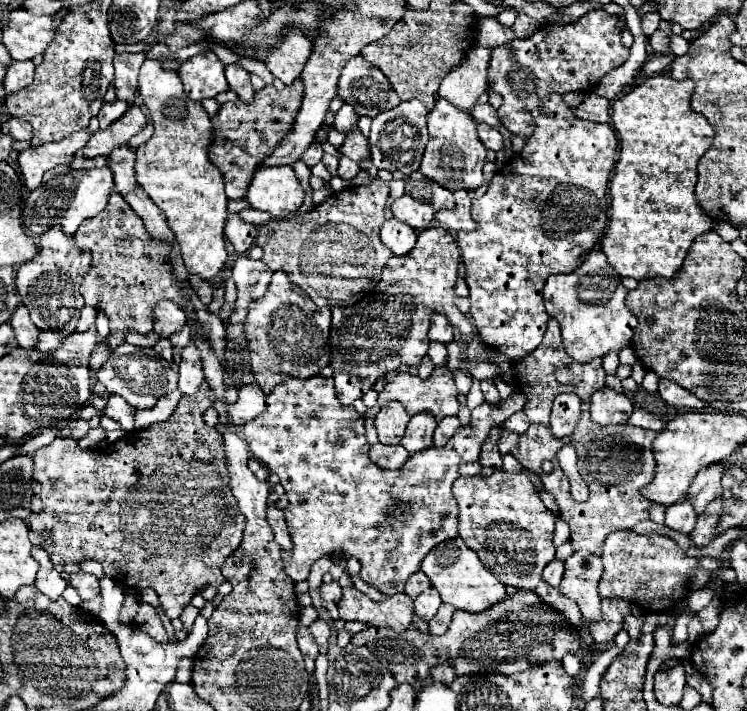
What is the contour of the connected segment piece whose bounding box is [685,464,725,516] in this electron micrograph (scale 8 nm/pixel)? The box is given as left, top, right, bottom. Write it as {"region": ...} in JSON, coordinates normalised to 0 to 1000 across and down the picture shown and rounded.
{"region":[[[954,653],[944,661],[938,661],[938,667],[933,667],[933,672],[928,672],[925,684],[922,684],[922,695],[917,698],[925,709],[930,723],[936,726],[944,712],[957,703],[968,689],[965,689],[965,669],[968,669],[971,655],[968,653]]]}

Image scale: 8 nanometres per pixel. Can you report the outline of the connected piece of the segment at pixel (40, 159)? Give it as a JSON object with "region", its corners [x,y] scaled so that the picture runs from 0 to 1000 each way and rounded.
{"region":[[[114,183],[95,188],[92,194],[84,194],[82,200],[68,200],[60,205],[52,205],[47,211],[33,211],[25,217],[25,233],[33,253],[33,262],[39,267],[47,267],[55,259],[55,250],[63,239],[79,233],[79,231],[95,231],[100,214],[106,208],[114,208],[122,188]]]}

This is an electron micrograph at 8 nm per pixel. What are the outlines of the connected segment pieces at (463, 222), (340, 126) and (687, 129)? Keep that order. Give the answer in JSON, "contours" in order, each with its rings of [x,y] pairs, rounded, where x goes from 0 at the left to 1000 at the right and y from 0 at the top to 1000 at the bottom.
{"contours":[[[[612,267],[606,270],[609,273],[609,295],[601,298],[601,295],[593,295],[585,301],[585,309],[588,315],[593,315],[596,321],[604,321],[604,323],[636,323],[636,312],[631,307],[631,278],[622,267]]],[[[459,146],[456,152],[454,152],[454,158],[448,160],[448,180],[451,183],[456,183],[456,186],[465,186],[467,183],[467,177],[473,174],[473,172],[478,172],[481,169],[481,163],[478,163],[478,158],[473,155],[473,149],[465,149],[465,146]]],[[[893,104],[861,110],[855,121],[847,121],[839,132],[821,143],[818,174],[831,194],[831,217],[823,231],[823,248],[818,253],[818,293],[815,315],[805,332],[805,354],[829,388],[858,394],[863,388],[898,391],[914,371],[922,346],[936,329],[954,321],[954,309],[933,290],[933,228],[949,211],[957,183],[944,163],[933,163],[925,155],[928,113],[901,113]]]]}

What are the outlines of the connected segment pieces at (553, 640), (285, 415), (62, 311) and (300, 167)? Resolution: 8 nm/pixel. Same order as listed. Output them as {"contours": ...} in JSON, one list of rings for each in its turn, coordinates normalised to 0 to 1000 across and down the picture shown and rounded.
{"contours":[[[[692,833],[689,838],[673,844],[671,850],[657,852],[644,864],[628,864],[612,858],[601,886],[590,895],[564,892],[558,886],[526,889],[521,883],[491,883],[481,889],[481,906],[494,909],[505,928],[537,959],[558,959],[574,951],[574,942],[585,934],[601,931],[609,940],[609,948],[633,948],[633,945],[671,945],[689,948],[705,940],[724,934],[732,925],[751,928],[756,920],[770,920],[786,937],[799,920],[780,911],[778,897],[770,897],[754,866],[738,858],[738,852],[724,850],[716,833]]],[[[422,529],[422,532],[411,532],[411,534],[400,534],[400,532],[387,532],[384,537],[379,537],[376,543],[368,543],[368,549],[355,560],[357,565],[357,577],[355,582],[347,582],[344,588],[339,588],[339,594],[331,594],[325,599],[325,608],[328,608],[328,619],[333,622],[333,630],[339,636],[341,644],[347,644],[363,664],[368,664],[376,675],[376,684],[382,686],[382,695],[387,698],[387,712],[382,714],[382,734],[384,734],[384,743],[387,743],[387,754],[390,754],[390,762],[392,762],[392,774],[387,779],[382,779],[382,774],[376,774],[376,788],[379,788],[379,799],[382,799],[382,807],[392,816],[392,819],[403,819],[403,816],[411,816],[411,807],[419,796],[419,790],[424,785],[430,785],[432,779],[435,782],[446,782],[446,785],[454,785],[454,782],[475,782],[481,790],[483,790],[483,816],[502,824],[507,833],[513,835],[531,835],[531,833],[539,833],[545,816],[550,807],[556,807],[564,796],[564,788],[569,785],[569,779],[601,759],[601,757],[609,757],[612,754],[612,706],[604,695],[604,681],[612,675],[614,664],[614,650],[636,650],[641,644],[641,636],[644,636],[644,622],[652,616],[655,610],[655,602],[657,599],[671,599],[684,582],[689,582],[692,577],[700,577],[703,571],[703,557],[695,554],[695,551],[687,551],[679,563],[671,563],[668,568],[657,571],[657,568],[644,568],[641,574],[633,577],[633,585],[631,585],[631,596],[622,599],[622,602],[614,602],[612,610],[598,622],[598,627],[593,630],[574,630],[574,633],[566,633],[564,639],[550,639],[545,644],[545,650],[539,653],[539,658],[534,661],[510,661],[507,655],[502,655],[497,647],[494,647],[494,624],[489,619],[489,602],[486,602],[486,585],[475,579],[473,571],[459,571],[451,565],[451,557],[448,557],[448,546],[446,546],[446,532],[432,532],[432,529]]],[[[71,318],[66,326],[52,332],[52,357],[50,363],[28,371],[23,380],[20,402],[28,425],[39,430],[41,453],[52,464],[74,464],[87,473],[103,467],[106,439],[111,433],[111,419],[106,402],[111,397],[114,383],[122,374],[122,357],[106,354],[100,346],[100,335],[84,329],[82,318]]],[[[399,225],[398,228],[395,228],[395,231],[392,231],[391,235],[406,266],[410,267],[408,287],[406,287],[406,293],[400,293],[400,298],[398,298],[398,301],[408,301],[408,298],[414,298],[414,295],[419,293],[419,287],[416,287],[416,270],[419,270],[419,266],[414,259],[414,252],[416,249],[415,246],[416,238],[411,235],[411,232],[403,225]]]]}

